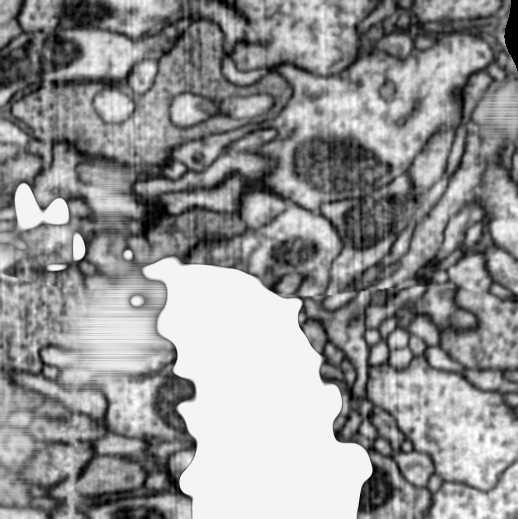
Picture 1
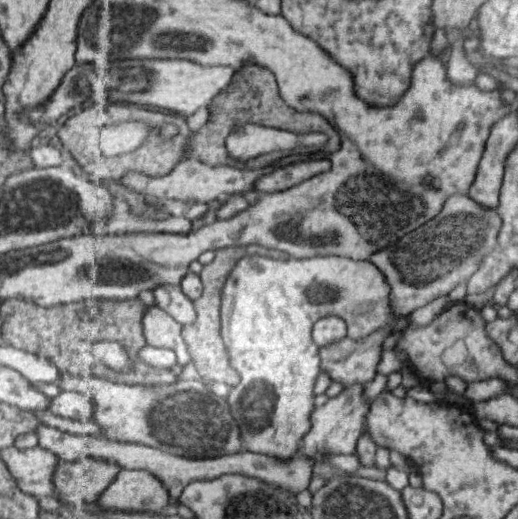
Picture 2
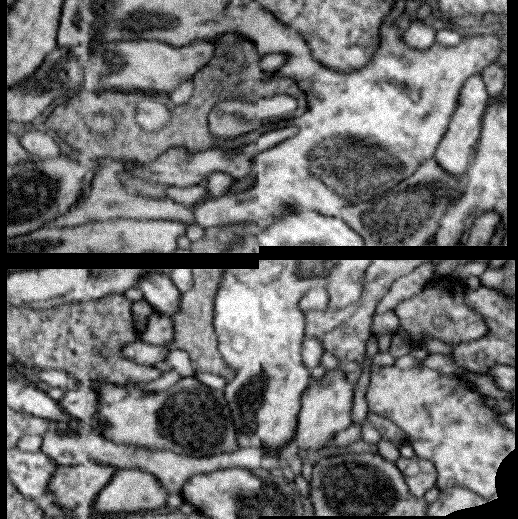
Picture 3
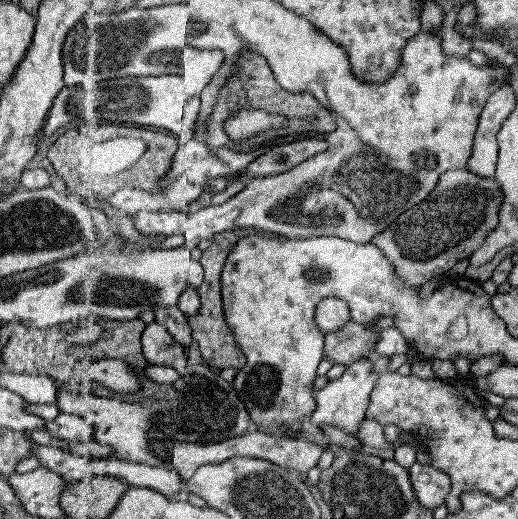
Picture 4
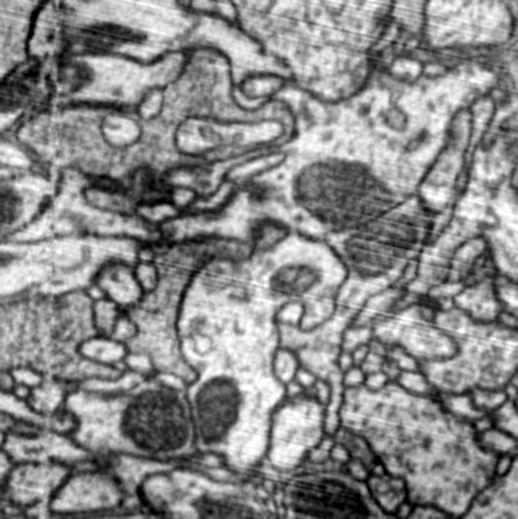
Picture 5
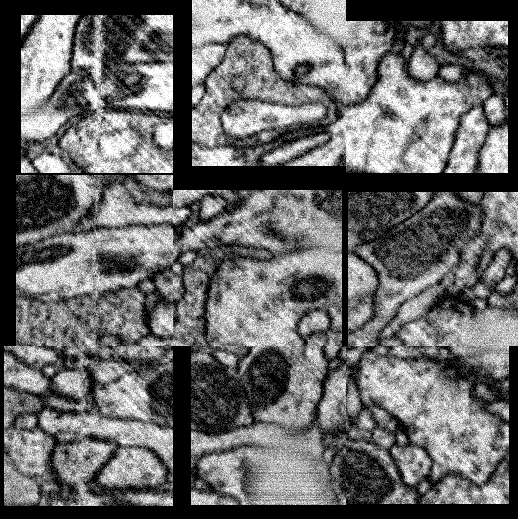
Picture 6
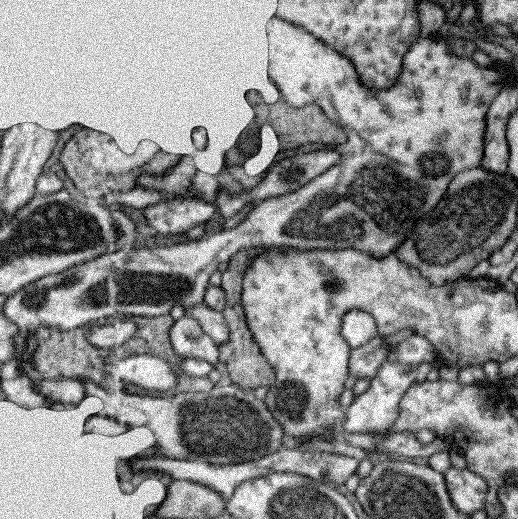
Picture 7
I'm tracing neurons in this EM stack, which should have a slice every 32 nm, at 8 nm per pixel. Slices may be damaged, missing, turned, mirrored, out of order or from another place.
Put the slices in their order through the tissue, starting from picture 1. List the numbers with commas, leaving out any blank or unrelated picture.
1, 5, 3, 6, 2, 4, 7

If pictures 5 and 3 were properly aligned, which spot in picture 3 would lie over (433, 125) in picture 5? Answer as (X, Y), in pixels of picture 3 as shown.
(446, 95)

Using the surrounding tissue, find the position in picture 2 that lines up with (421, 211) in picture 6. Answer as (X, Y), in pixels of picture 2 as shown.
(435, 219)

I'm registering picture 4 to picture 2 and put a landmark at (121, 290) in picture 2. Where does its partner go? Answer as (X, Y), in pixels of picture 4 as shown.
(118, 309)

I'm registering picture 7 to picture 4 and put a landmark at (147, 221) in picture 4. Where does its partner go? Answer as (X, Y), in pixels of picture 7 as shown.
(165, 217)

